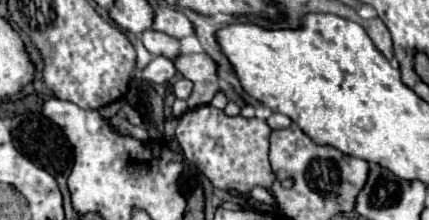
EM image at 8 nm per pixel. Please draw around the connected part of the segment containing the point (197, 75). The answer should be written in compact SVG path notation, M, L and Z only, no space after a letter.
M205 53L179 55L173 59L175 69L189 81L193 81L193 93L187 99L189 107L207 105L219 91L219 79L215 75L215 63Z

